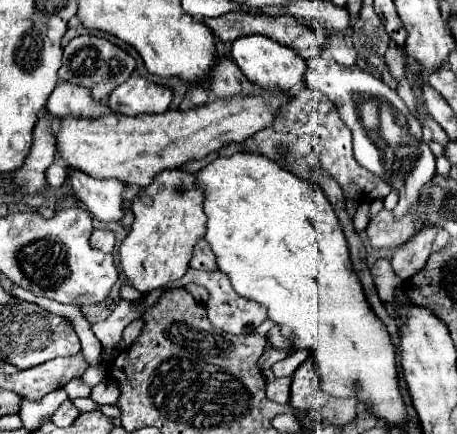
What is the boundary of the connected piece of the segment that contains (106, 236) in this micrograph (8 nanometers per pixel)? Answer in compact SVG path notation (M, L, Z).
M99 229L91 233L91 245L105 251L105 253L113 253L113 245L115 245L115 235L107 229Z

